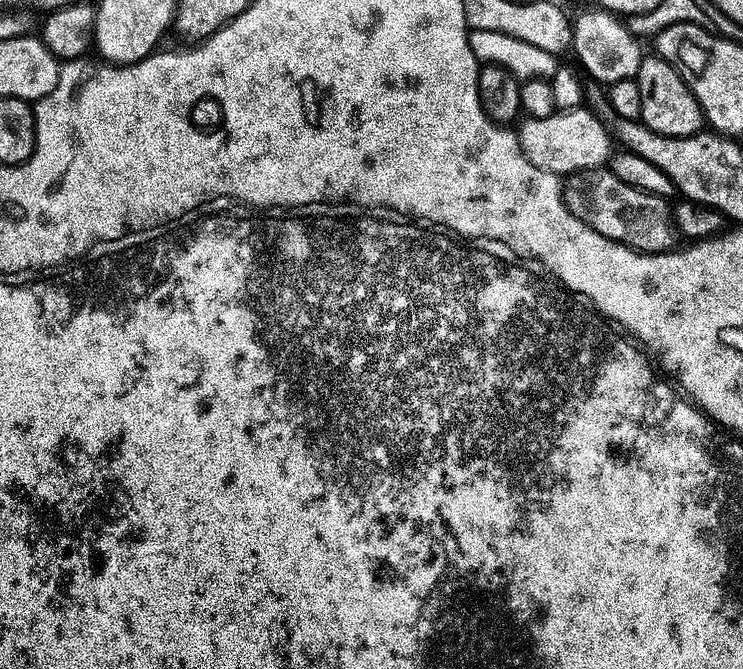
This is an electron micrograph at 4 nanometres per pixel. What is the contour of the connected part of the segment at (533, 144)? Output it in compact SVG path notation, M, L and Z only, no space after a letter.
M587 107L573 112L555 112L550 118L541 120L525 119L519 125L518 135L524 157L550 176L571 178L579 173L603 169L614 156L614 137L609 125Z

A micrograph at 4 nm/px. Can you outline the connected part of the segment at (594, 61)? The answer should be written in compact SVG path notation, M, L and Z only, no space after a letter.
M603 10L591 11L575 17L572 25L572 48L580 59L579 67L589 77L592 75L591 79L601 86L635 80L646 55L645 49L640 49L641 41L630 32L627 23L619 15Z

